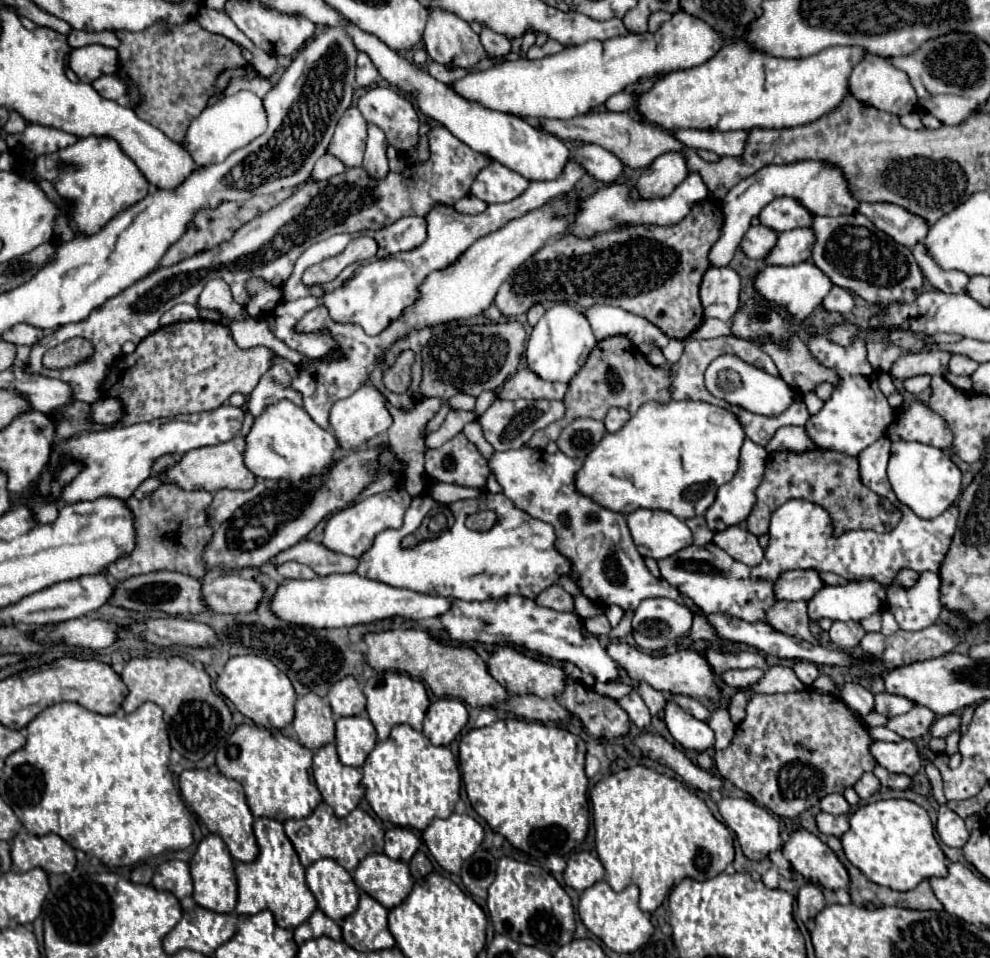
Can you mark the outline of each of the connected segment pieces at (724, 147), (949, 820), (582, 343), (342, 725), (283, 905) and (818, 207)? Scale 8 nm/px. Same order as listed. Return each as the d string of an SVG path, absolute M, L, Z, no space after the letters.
M675 130L669 132L675 136L679 142L683 142L689 148L703 148L703 150L713 150L717 156L741 156L743 146L747 140L745 130L731 130L731 132L721 132L721 130Z
M947 806L939 808L937 834L943 840L943 844L951 848L963 848L963 844L969 840L969 830L965 826L965 820L957 816L953 810L949 810Z
M561 302L561 304L551 306L543 314L543 318L533 326L533 332L527 340L525 360L527 360L529 370L535 372L539 378L547 382L569 382L585 364L589 352L595 346L597 346L597 340L593 336L591 324L585 318L585 314Z
M351 716L337 720L337 752L345 766L363 766L369 752L375 748L377 732L367 716Z
M257 818L253 824L257 844L259 844L259 856L253 862L237 862L235 874L237 874L237 886L239 886L239 898L237 898L237 914L257 914L261 910L271 910L275 916L275 924L283 928L297 928L303 924L315 910L317 902L311 894L307 882L305 882L305 868L301 868L301 862L283 832L283 824L273 818Z
M803 160L803 162L793 162L791 166L765 166L759 170L759 174L753 174L751 178L745 178L743 182L735 184L729 192L727 198L723 198L723 234L719 236L719 242L709 250L709 266L727 266L733 260L733 254L747 232L751 218L761 212L763 206L773 202L779 196L789 196L795 198L797 202L803 202L807 210L815 216L841 216L841 214L855 214L859 202L853 198L853 194L847 190L847 182L841 174L839 168L823 164L823 162L813 162L813 160Z

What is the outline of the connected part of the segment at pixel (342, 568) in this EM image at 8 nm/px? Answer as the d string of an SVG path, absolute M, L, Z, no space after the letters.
M301 540L293 548L279 552L275 558L269 558L267 564L277 568L283 562L291 562L291 560L313 568L317 576L345 574L345 572L355 572L355 568L357 568L357 558L335 554L335 552L327 550L323 544L311 542L311 540Z

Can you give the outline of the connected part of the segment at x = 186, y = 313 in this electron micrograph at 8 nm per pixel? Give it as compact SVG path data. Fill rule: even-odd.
M177 304L173 306L169 312L165 312L159 320L161 326L169 326L169 324L175 324L175 322L183 322L183 320L199 320L199 310L197 306L191 306L191 304Z

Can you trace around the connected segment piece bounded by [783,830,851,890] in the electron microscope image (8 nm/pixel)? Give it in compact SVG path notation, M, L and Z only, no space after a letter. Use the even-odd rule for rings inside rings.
M797 830L783 846L783 856L793 864L793 870L815 880L827 890L847 890L851 880L835 852L807 830Z

